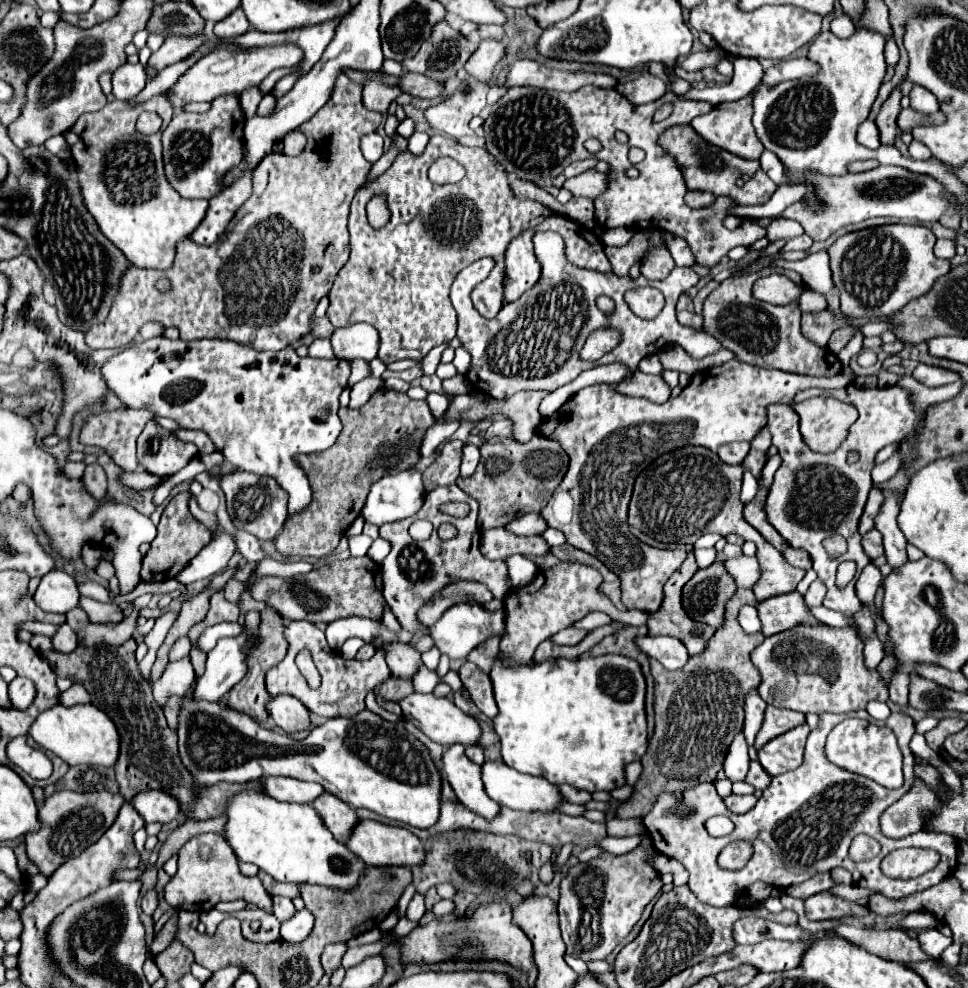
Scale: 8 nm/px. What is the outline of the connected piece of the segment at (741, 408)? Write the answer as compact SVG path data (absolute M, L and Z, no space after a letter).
M730 360L728 364L706 368L696 372L690 384L678 394L666 400L664 404L654 404L646 398L632 398L616 392L610 384L594 384L578 390L572 398L564 402L564 406L554 412L548 420L542 422L540 434L552 440L558 440L566 454L570 456L570 468L562 480L562 484L554 490L550 502L542 510L542 518L550 528L562 530L566 534L568 544L580 548L592 556L596 556L604 566L614 566L614 574L622 582L622 602L628 610L656 612L664 600L664 584L668 578L680 568L686 558L684 550L658 550L644 542L640 542L626 524L628 502L632 496L632 486L636 476L652 464L658 456L672 452L682 446L704 446L716 452L720 446L732 442L752 442L756 432L768 422L768 406L770 404L788 404L792 402L800 390L806 388L822 388L822 390L838 390L850 384L850 378L844 374L836 374L832 378L818 376L800 376L788 374L782 370L758 368L752 364L744 364L740 360Z

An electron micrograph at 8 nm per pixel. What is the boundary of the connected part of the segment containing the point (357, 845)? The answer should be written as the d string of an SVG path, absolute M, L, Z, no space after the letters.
M360 820L360 824L354 828L352 840L346 842L346 846L360 856L368 866L406 866L414 868L424 864L424 844L418 836L414 836L408 828L402 826L386 826L374 820Z

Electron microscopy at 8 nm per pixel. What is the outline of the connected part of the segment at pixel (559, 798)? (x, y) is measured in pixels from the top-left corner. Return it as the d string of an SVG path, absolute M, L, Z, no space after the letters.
M484 762L482 780L484 780L484 788L486 788L488 796L504 808L522 810L522 812L558 812L560 804L566 802L566 798L560 794L560 790L554 784L550 784L548 780L516 772L502 762Z

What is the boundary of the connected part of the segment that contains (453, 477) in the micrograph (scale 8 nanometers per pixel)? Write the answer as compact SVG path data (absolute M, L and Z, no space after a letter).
M460 440L446 442L446 446L438 454L436 462L430 468L426 468L426 472L422 474L426 492L432 492L432 488L438 488L438 486L454 484L458 480L462 448L464 448L464 442L460 442Z

